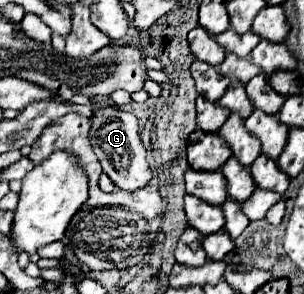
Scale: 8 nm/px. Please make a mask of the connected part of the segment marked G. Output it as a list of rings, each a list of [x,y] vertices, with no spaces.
[[[94,105],[94,115],[90,117],[90,133],[88,133],[90,145],[98,157],[98,161],[102,163],[104,173],[120,187],[126,191],[134,191],[144,187],[150,177],[150,165],[146,161],[146,149],[140,141],[140,133],[138,133],[138,119],[128,113],[122,111],[114,105]]]

